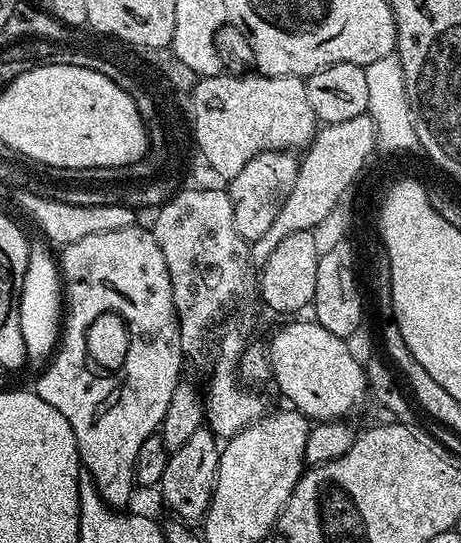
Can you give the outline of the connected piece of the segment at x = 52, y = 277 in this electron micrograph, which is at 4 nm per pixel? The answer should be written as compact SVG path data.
M41 237L34 238L30 242L28 253L27 271L24 272L23 287L20 295L20 331L23 336L26 364L29 367L42 370L56 352L61 335L61 320L63 317L63 279L60 275L60 268L53 257L50 244Z

